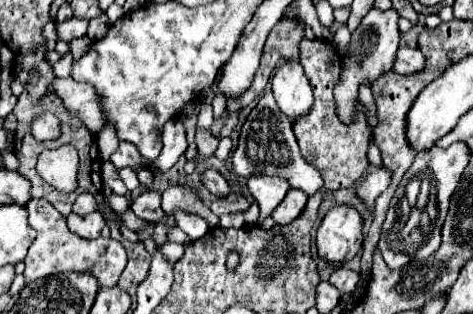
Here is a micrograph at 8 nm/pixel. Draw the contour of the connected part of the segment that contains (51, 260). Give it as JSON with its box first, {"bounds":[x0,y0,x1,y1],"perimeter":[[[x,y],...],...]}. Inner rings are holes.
{"bounds":[25,199,127,287],"perimeter":[[[31,199],[27,203],[29,211],[29,225],[37,231],[37,237],[33,245],[29,247],[29,253],[25,257],[25,277],[27,281],[35,281],[41,277],[49,277],[55,273],[91,273],[97,281],[99,287],[115,287],[125,265],[127,265],[127,253],[121,241],[115,239],[81,239],[79,235],[73,235],[65,223],[65,217],[49,203],[43,199]]]}

